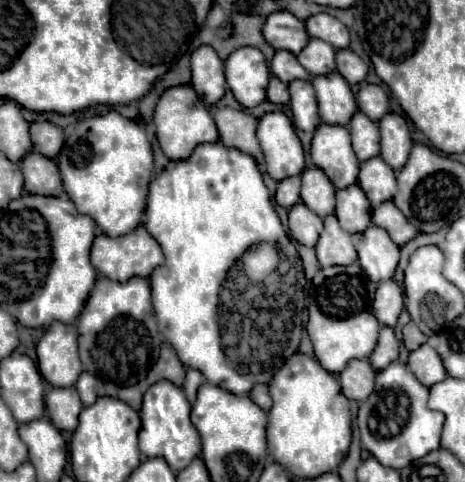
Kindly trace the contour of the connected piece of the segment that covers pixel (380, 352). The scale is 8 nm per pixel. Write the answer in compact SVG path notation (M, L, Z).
M382 326L376 350L370 354L372 368L374 370L384 370L384 366L388 366L394 360L398 360L398 340L396 340L392 328Z

